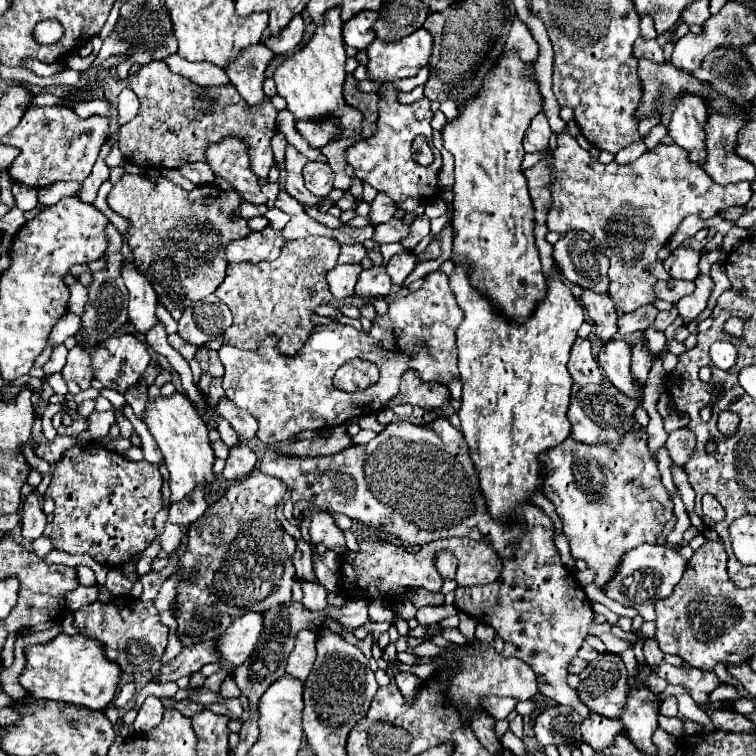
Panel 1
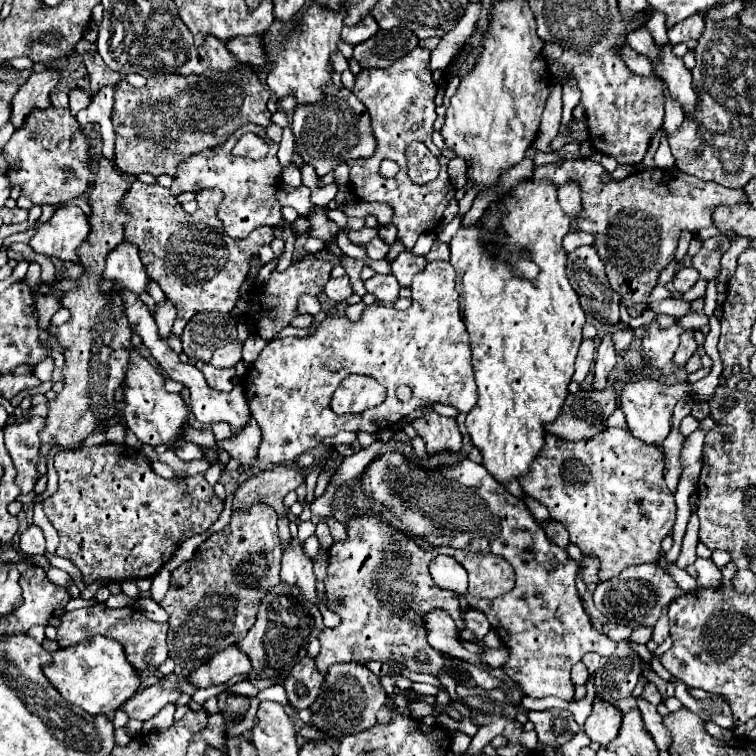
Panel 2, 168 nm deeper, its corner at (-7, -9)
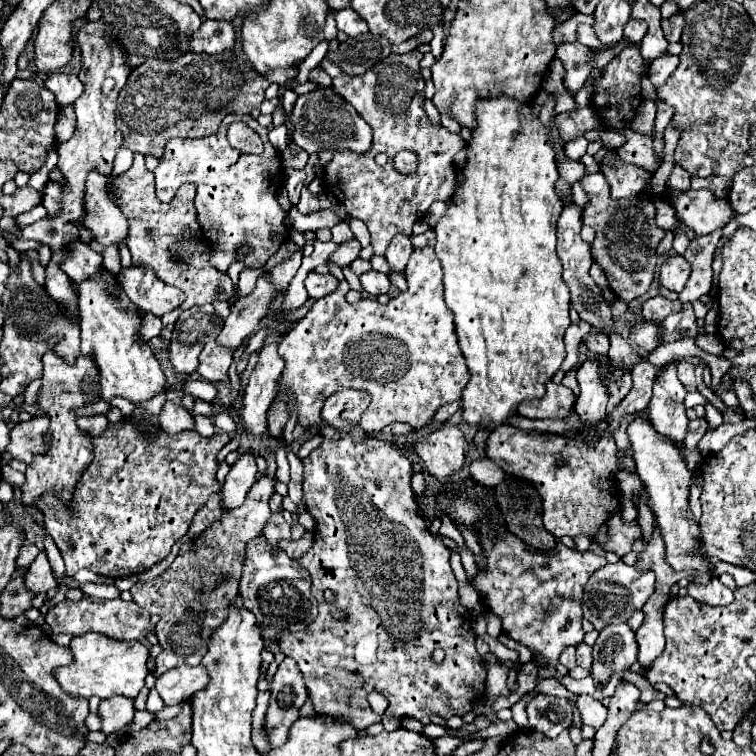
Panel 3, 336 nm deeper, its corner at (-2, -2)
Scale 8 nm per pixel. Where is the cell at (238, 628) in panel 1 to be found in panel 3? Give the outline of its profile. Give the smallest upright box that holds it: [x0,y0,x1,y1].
[155,665,209,705]

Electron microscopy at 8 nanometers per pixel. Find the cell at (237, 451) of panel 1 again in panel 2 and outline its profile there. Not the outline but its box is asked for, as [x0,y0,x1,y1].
[222,418,260,470]

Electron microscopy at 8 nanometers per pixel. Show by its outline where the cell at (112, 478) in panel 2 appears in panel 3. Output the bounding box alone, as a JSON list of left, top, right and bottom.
[39,417,231,579]

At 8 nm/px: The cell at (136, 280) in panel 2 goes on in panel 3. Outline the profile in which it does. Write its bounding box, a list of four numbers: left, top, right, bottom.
[83,171,129,253]

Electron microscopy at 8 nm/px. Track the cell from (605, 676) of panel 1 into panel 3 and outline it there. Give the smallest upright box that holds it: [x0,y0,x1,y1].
[593,623,637,683]

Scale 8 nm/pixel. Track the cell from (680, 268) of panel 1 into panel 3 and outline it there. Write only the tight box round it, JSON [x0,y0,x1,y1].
[659,253,691,293]

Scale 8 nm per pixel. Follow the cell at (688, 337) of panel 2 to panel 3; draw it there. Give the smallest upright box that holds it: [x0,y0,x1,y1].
[647,363,689,445]

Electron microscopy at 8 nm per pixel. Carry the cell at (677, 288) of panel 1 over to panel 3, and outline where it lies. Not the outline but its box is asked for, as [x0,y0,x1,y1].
[643,295,681,323]

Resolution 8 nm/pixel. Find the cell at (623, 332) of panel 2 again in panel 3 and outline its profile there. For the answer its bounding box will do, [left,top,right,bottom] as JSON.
[583,333,609,357]

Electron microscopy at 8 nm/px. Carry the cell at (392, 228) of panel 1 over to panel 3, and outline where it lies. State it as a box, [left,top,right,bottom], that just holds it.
[329,239,361,267]

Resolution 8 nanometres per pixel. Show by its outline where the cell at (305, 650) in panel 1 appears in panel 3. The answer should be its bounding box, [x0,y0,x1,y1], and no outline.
[265,657,309,749]

